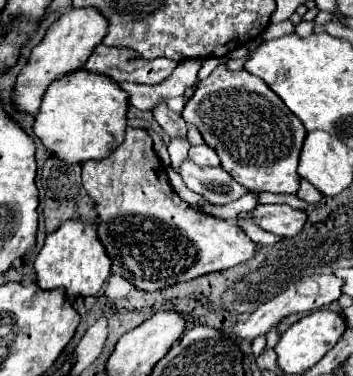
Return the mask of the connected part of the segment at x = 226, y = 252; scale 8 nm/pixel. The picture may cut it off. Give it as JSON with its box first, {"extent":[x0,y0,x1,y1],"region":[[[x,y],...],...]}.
{"extent":[82,128,256,290],"region":[[[126,128],[124,142],[104,160],[88,160],[82,164],[82,184],[94,200],[98,212],[98,236],[112,260],[112,274],[126,278],[138,290],[162,290],[178,282],[186,282],[210,272],[226,270],[250,260],[256,244],[238,228],[238,224],[212,218],[206,212],[184,202],[170,186],[166,168],[152,148],[152,138],[138,128]]]}

